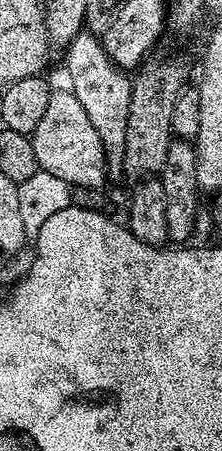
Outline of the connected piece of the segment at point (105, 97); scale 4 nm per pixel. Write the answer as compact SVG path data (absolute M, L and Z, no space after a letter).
M82 29L67 46L65 55L65 71L69 74L68 86L74 97L87 109L95 133L99 133L99 141L105 150L105 170L110 180L125 175L125 142L127 141L127 113L131 109L131 93L133 85L130 76L116 67L107 57L100 38L92 35L88 29Z

